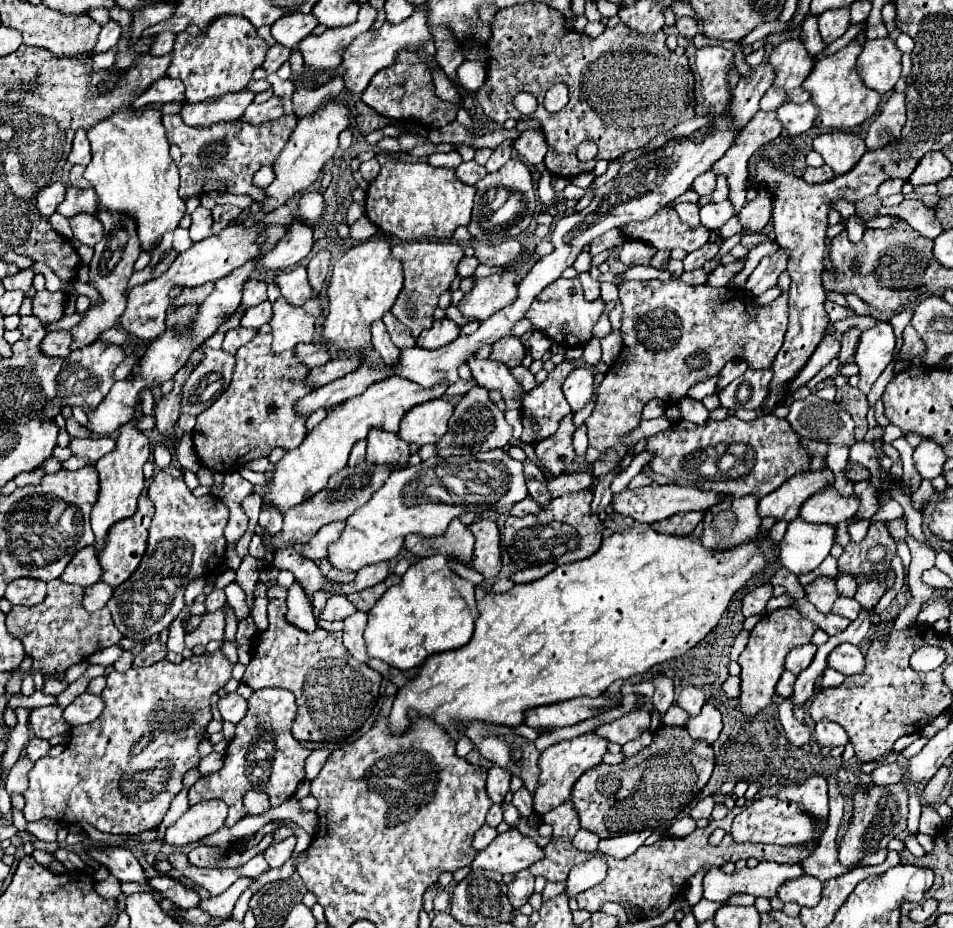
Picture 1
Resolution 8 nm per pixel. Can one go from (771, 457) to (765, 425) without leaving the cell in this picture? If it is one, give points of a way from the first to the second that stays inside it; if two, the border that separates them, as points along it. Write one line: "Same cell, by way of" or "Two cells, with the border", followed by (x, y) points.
Same cell, by way of (765, 441)

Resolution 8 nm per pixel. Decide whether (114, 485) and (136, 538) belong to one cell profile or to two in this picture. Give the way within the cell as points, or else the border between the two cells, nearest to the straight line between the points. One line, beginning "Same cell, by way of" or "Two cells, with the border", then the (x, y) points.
Two cells, with the border (97, 553), (99, 553), (104, 545), (108, 530), (116, 522), (135, 514), (138, 498), (143, 494)

